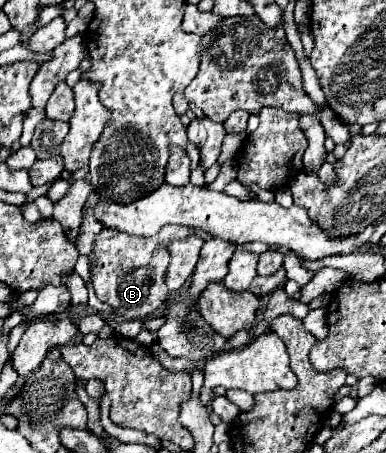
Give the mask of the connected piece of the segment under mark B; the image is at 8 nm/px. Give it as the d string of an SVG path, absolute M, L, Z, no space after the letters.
M165 226L161 228L159 234L145 238L145 236L131 236L125 232L117 232L111 228L105 228L97 240L95 240L95 250L89 256L89 266L91 266L91 282L95 288L95 294L101 302L105 302L107 306L113 308L115 316L119 316L121 320L145 320L149 314L153 314L167 298L167 284L165 284L165 270L169 264L169 256L167 256L167 244L173 240L181 240L187 238L191 232L191 228L185 226Z

